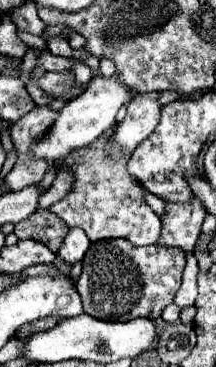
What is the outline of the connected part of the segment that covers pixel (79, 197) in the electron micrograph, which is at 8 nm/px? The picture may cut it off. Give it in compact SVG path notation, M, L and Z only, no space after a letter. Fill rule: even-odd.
M101 136L95 144L73 152L63 166L71 166L75 170L73 190L58 203L49 207L67 226L79 226L87 232L91 242L105 238L127 238L135 246L155 244L161 232L159 216L145 204L141 184L127 174L125 164L127 158L113 160L107 154L109 140Z

